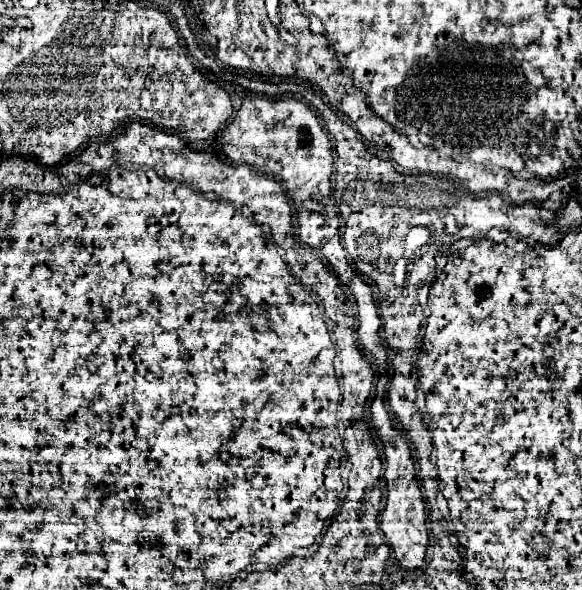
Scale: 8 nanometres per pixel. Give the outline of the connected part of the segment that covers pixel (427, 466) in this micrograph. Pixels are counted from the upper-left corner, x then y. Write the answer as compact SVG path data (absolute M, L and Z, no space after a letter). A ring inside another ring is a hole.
M420 457L418 458L420 462L418 462L419 468L419 475L422 480L425 482L425 485L428 483L432 483L433 480L437 482L437 479L433 479L431 477L437 476L437 468L435 464L433 464L429 457Z

